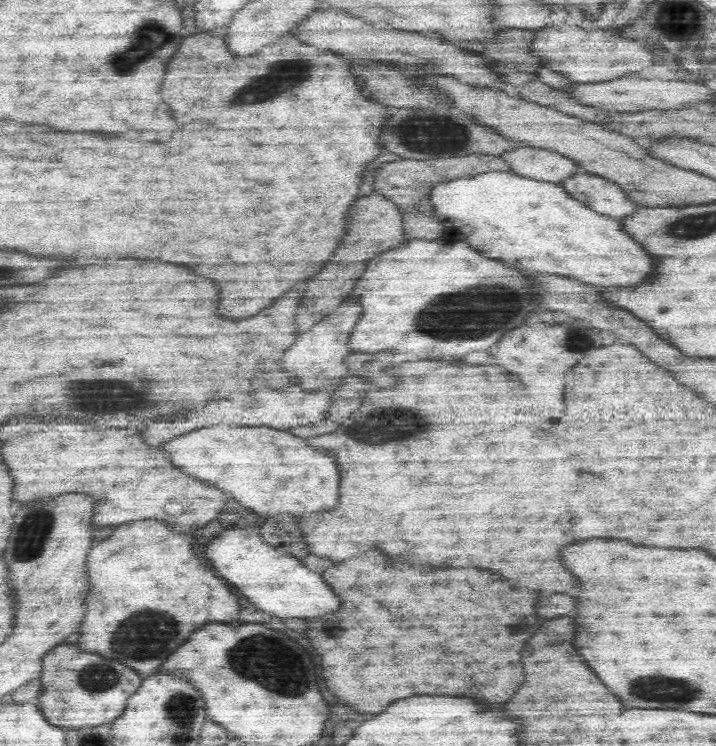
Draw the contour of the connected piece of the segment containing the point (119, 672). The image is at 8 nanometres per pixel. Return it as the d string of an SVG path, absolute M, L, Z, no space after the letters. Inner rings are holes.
M74 645L51 648L39 660L40 693L35 707L44 724L60 730L82 730L112 723L122 715L132 694L142 684L142 678L130 668L102 656L90 656ZM42 670L42 672L40 672Z

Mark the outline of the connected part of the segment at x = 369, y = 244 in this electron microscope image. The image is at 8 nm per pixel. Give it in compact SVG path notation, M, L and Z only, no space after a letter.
M378 194L360 198L348 208L346 234L338 242L338 246L336 246L330 260L336 262L336 264L364 262L364 260L368 260L368 258L372 258L380 252L400 244L404 239L401 237L400 232L402 232L400 211L396 209L394 203L388 202L384 196L378 196Z

